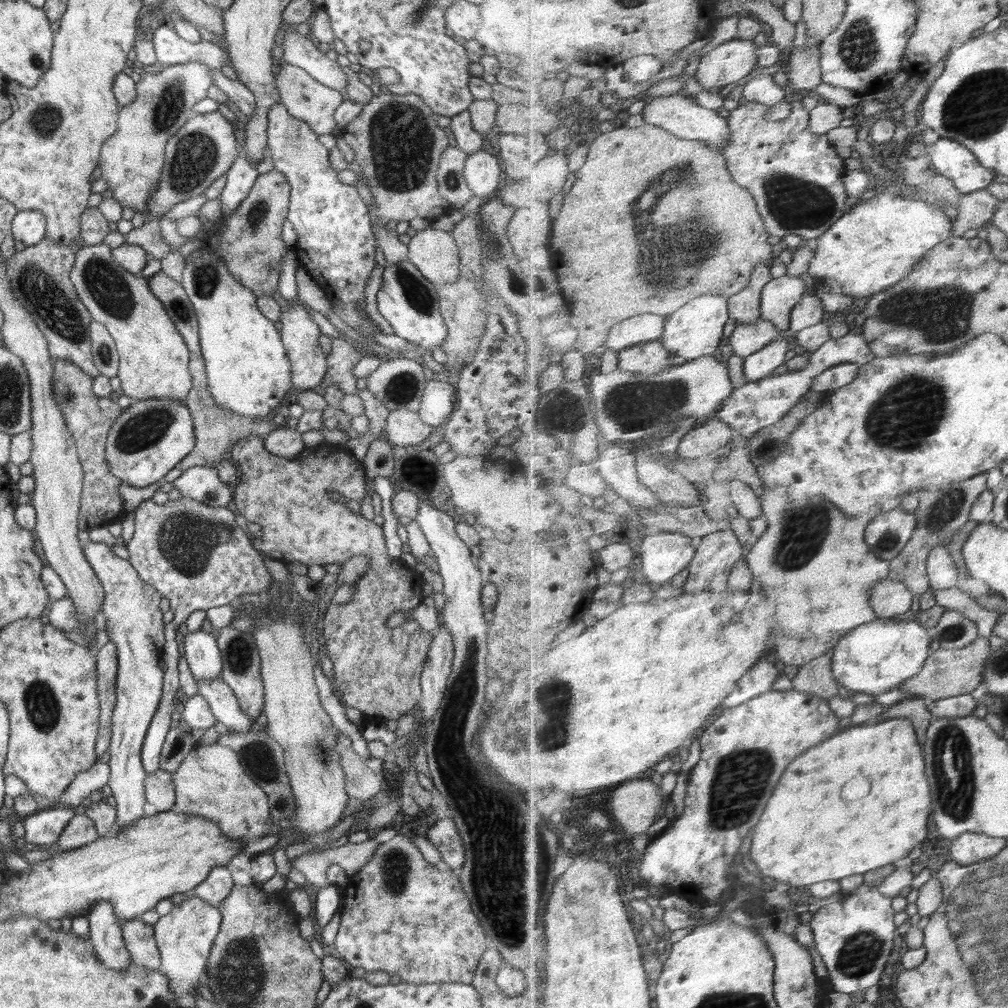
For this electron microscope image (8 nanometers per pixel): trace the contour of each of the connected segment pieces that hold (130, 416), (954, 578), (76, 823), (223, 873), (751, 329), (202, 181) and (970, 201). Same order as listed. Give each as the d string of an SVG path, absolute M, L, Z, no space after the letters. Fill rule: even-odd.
M166 398L133 400L131 406L120 413L120 417L109 429L105 443L105 459L109 471L116 478L130 486L144 488L164 479L164 476L176 467L182 458L192 452L195 443L194 422L190 410L185 406L185 402L167 400Z
M946 546L934 548L929 556L927 572L933 588L952 588L958 586L958 578L962 568L955 561L951 551Z
M84 814L74 815L56 842L56 847L61 851L69 852L74 848L91 844L92 841L97 840L96 828L94 823L88 816Z
M218 866L212 868L206 879L202 880L191 893L211 906L218 907L230 894L233 886L233 880L227 868Z
M760 318L754 324L739 324L734 334L730 337L730 344L735 354L746 360L751 354L766 348L770 342L782 336L781 331L774 322Z
M219 111L198 113L168 140L160 182L148 200L152 218L161 219L178 202L204 194L214 180L228 172L240 152L232 125Z
M988 189L963 195L954 221L954 237L962 237L968 230L988 228L993 224L994 213L998 211L1000 201L1000 198Z

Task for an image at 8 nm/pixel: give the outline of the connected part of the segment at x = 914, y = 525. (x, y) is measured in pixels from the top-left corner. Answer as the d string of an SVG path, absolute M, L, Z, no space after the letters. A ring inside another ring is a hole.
M892 505L872 520L866 540L876 555L891 561L902 554L918 527L919 518L915 514L906 512L901 506Z

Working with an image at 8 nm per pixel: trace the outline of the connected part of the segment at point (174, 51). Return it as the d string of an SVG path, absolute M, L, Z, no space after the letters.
M165 21L154 30L152 46L158 62L165 67L186 62L200 62L210 69L220 69L223 65L234 68L224 48L204 40L198 43L184 40Z

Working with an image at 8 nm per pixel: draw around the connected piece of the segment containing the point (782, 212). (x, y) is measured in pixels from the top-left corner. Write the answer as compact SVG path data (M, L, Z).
M802 100L794 101L792 107L792 116L780 122L766 120L770 106L756 101L747 101L734 109L728 117L732 140L723 153L736 182L750 189L758 201L768 232L782 238L788 234L799 234L805 244L812 244L847 214L846 206L851 194L842 180L846 176L846 159L838 156L838 150L828 134L814 134L810 130L810 110L804 108Z

